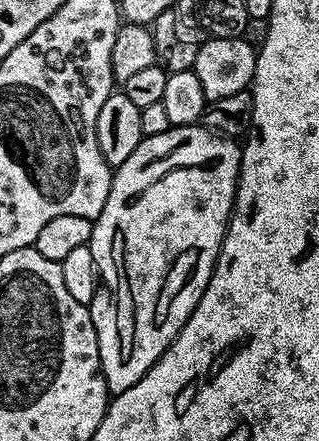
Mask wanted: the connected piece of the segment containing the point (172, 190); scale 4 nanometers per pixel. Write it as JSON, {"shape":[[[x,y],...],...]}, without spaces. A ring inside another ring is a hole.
{"shape":[[[203,125],[171,126],[166,133],[145,135],[140,140],[138,149],[134,149],[134,153],[130,153],[130,157],[126,157],[126,161],[122,161],[122,165],[115,168],[110,185],[110,197],[106,197],[106,205],[102,205],[102,213],[93,222],[92,240],[87,245],[96,262],[98,286],[96,295],[90,304],[90,310],[98,337],[100,372],[104,375],[109,396],[115,397],[126,393],[126,389],[130,389],[130,385],[138,382],[160,360],[162,353],[174,342],[180,330],[186,325],[190,313],[194,313],[202,293],[206,293],[224,234],[228,228],[228,218],[232,216],[232,206],[236,200],[236,182],[240,176],[240,148],[241,144],[235,138],[218,135]]]}

